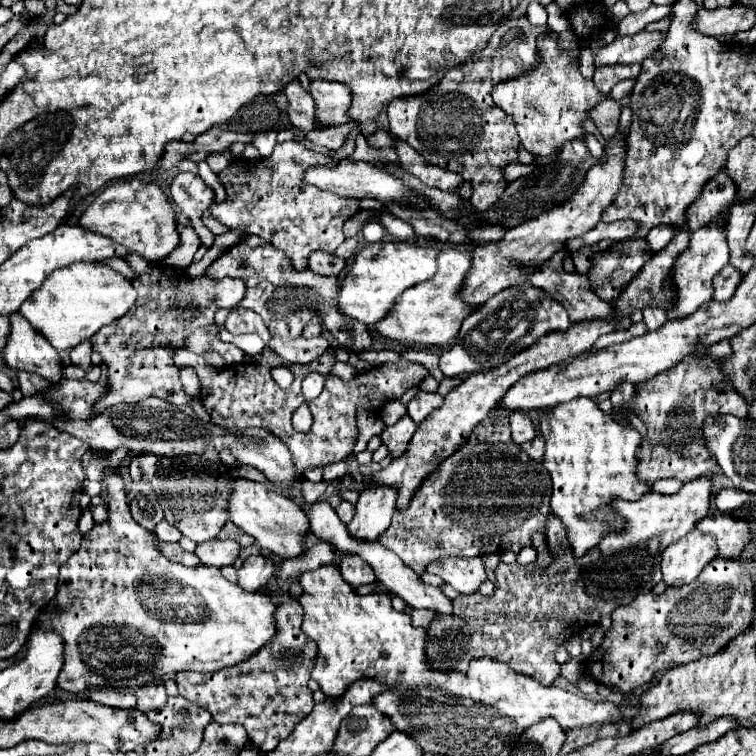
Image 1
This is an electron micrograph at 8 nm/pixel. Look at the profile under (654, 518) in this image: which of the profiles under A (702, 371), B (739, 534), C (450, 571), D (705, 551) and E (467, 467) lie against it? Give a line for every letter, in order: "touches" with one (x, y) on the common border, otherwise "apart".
A: touches (697, 478)
B: touches (701, 518)
C: touches (469, 593)
D: touches (665, 548)
E: touches (546, 544)

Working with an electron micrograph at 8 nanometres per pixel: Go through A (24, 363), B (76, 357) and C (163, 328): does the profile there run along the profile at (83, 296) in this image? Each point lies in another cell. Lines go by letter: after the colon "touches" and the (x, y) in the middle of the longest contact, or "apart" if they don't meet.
A: touches (39, 332)
B: touches (78, 345)
C: touches (132, 306)

